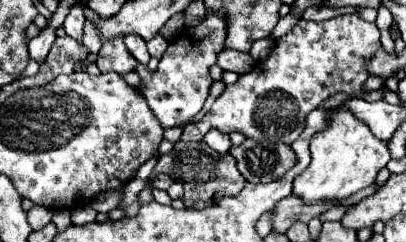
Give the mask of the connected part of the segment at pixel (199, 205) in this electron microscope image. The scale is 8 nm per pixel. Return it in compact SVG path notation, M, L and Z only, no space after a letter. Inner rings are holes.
M175 143L173 151L167 155L161 155L155 171L163 171L173 177L173 181L179 181L185 187L183 203L189 209L203 209L219 203L223 197L239 195L239 191L245 187L243 175L237 171L235 159L231 159L229 153L219 155L217 151L211 151L205 143Z

